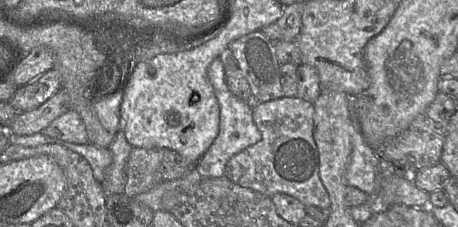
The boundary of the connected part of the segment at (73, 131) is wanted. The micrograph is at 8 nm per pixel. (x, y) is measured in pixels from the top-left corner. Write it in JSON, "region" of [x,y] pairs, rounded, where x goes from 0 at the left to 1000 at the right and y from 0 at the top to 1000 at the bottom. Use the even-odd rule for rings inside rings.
{"region":[[[157,480],[116,529],[92,586],[170,639],[194,630],[183,537]]]}

